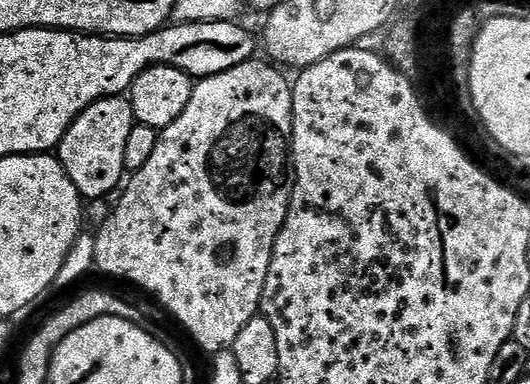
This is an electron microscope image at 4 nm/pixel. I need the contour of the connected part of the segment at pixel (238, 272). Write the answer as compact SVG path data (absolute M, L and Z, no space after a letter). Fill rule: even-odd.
M253 58L222 74L197 79L186 110L157 135L154 154L146 166L131 173L116 209L95 233L95 267L157 296L208 354L231 349L242 326L260 312L274 242L292 201L292 84L275 63L267 63Z

